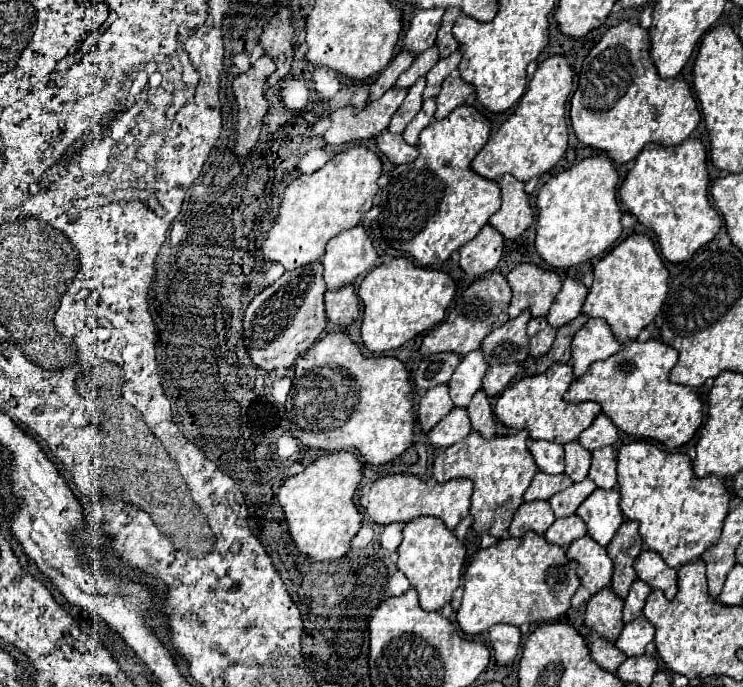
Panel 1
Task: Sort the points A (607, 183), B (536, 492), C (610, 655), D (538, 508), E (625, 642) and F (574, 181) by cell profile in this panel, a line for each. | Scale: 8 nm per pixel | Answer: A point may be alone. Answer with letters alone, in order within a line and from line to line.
A F
B
C
D
E

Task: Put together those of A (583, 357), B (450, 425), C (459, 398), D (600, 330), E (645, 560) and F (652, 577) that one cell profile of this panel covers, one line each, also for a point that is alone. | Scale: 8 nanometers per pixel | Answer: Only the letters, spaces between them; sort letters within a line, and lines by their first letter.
A D
B
C
E F

